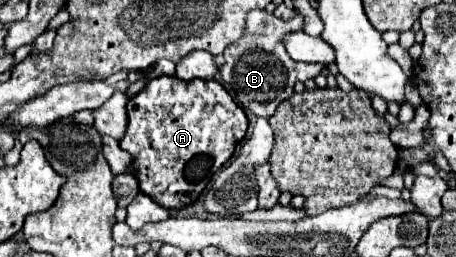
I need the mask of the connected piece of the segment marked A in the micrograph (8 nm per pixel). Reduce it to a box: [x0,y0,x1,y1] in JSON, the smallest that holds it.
[120,76,248,208]

